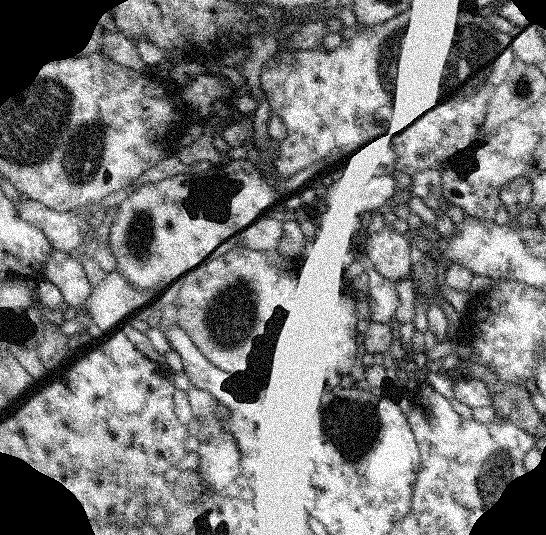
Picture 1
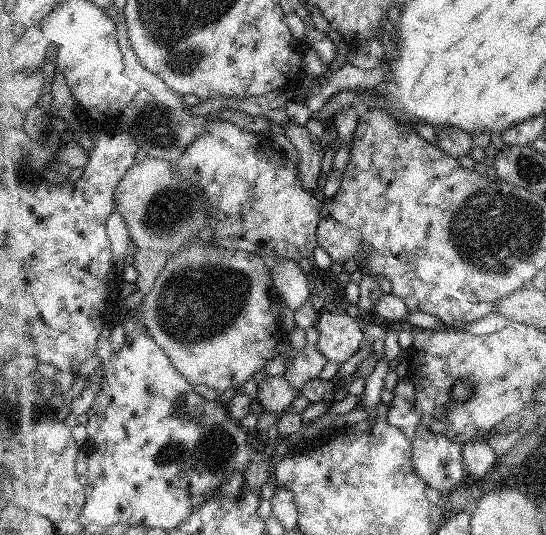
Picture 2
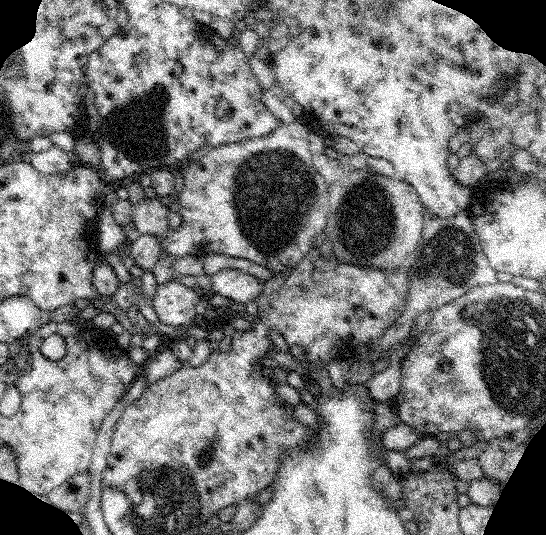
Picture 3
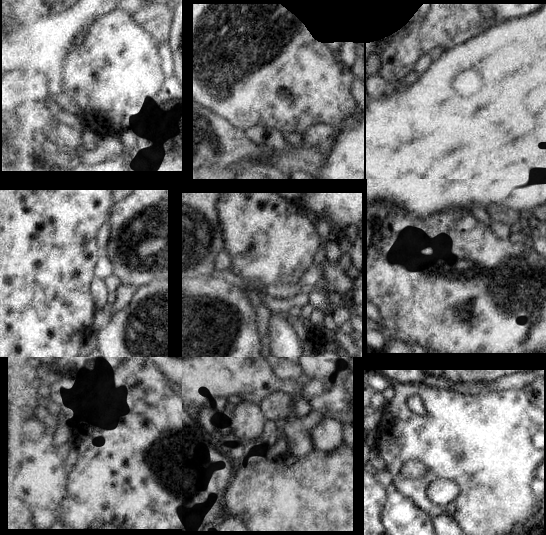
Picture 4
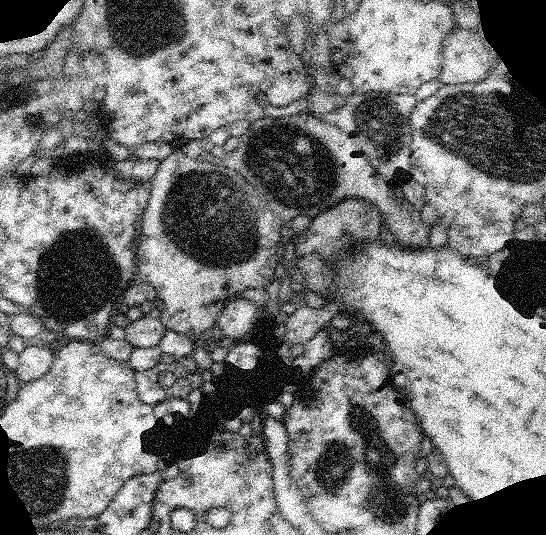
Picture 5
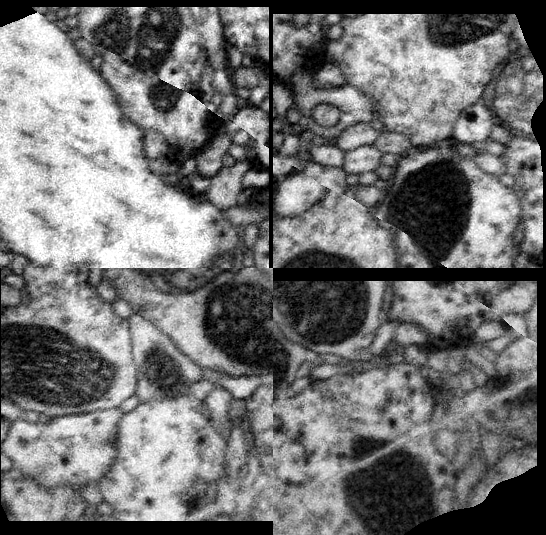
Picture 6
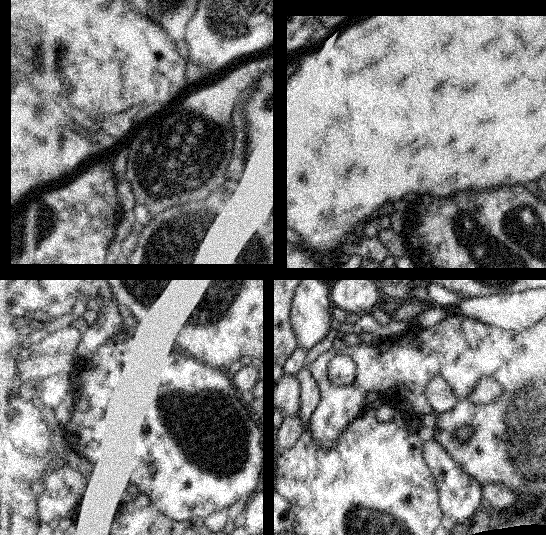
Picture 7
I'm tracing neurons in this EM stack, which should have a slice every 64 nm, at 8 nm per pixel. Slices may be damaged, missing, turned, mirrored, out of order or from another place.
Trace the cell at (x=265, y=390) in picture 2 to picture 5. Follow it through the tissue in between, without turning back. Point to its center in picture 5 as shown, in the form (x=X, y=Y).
(x=146, y=334)

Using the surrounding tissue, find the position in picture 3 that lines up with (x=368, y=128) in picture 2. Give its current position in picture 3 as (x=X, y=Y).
(x=315, y=447)

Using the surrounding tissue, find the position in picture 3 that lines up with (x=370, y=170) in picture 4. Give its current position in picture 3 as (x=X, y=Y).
(x=338, y=421)

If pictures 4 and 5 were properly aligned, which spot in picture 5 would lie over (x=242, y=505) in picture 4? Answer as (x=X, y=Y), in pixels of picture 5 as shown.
(x=73, y=360)

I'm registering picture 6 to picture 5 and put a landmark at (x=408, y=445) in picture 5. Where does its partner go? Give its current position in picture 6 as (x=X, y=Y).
(x=111, y=72)

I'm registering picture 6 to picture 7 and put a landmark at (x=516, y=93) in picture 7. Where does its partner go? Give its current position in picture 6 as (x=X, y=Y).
(x=26, y=105)

